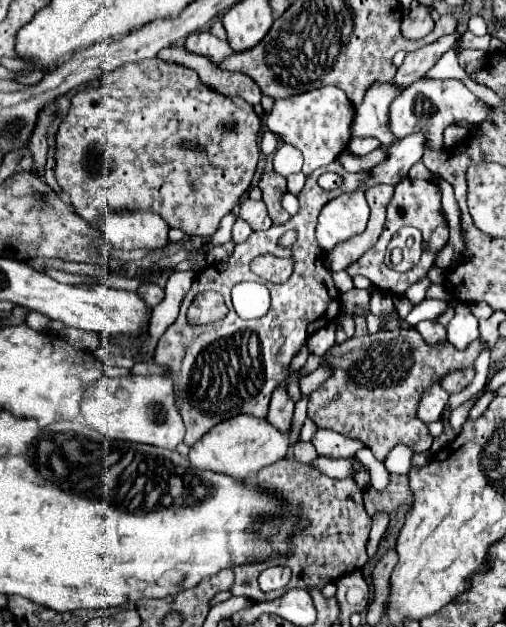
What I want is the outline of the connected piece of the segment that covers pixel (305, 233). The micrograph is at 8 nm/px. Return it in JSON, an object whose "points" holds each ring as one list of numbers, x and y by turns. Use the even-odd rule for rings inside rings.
{"points":[[340,159,328,163,326,169,316,169,306,179,304,189,298,195,300,201,298,215,290,217,290,221,280,227,272,225,266,231,254,231,244,243,238,243,232,257,228,259,228,271,226,271,226,263,216,263,216,265,208,265,196,275,190,291,182,299,178,319,166,329,154,351,154,361,168,365,172,369,170,379,174,379,176,385,174,393,178,393,178,409,186,425,186,435,184,435,186,445,194,445,214,425,234,415,248,413,254,417,264,417,268,411,272,391,278,387,278,383,282,383,290,375,290,363,302,351,308,337,316,333,320,327,332,323,340,315,340,291,332,281,332,273,328,273,324,265,322,251,318,249,314,237,314,229,318,215,328,201,332,201,342,193,354,193,370,177,372,173,366,169,358,173,348,173,340,163],[326,171,334,171,342,175,344,185,338,191,322,191,322,187,318,185,318,177],[290,229,296,231,298,237,294,245,286,249,280,245,280,237],[266,253,276,257,290,257,294,261,294,271,286,283,276,285,270,281,260,281,250,271,250,263],[242,281,260,281,270,289,272,295,270,311,256,321,240,319,232,307,230,291,236,283],[208,289,224,295,228,305,228,315,222,321,192,327,186,323,186,309,198,293]]}

